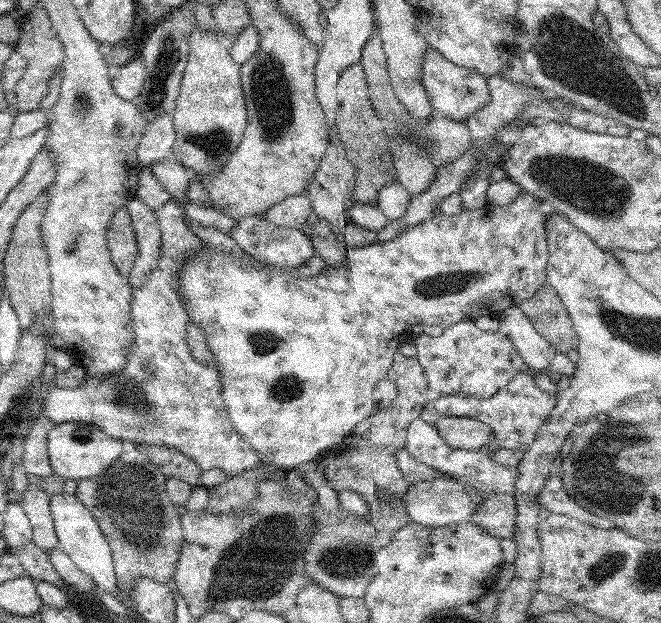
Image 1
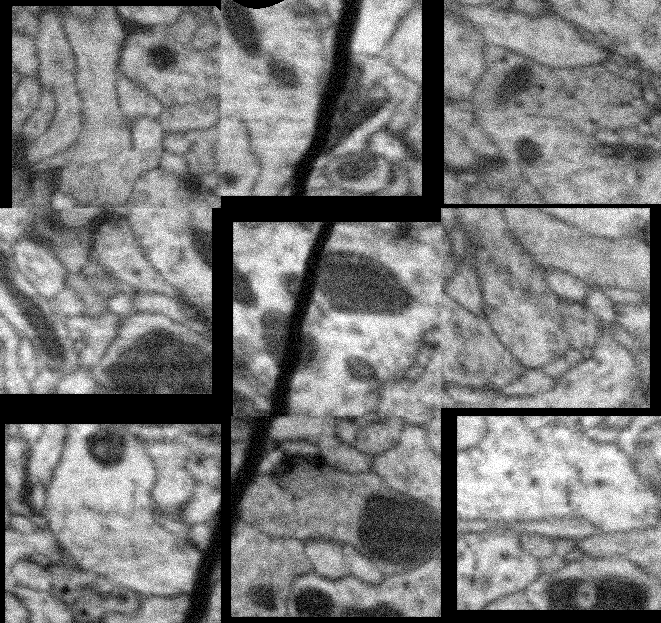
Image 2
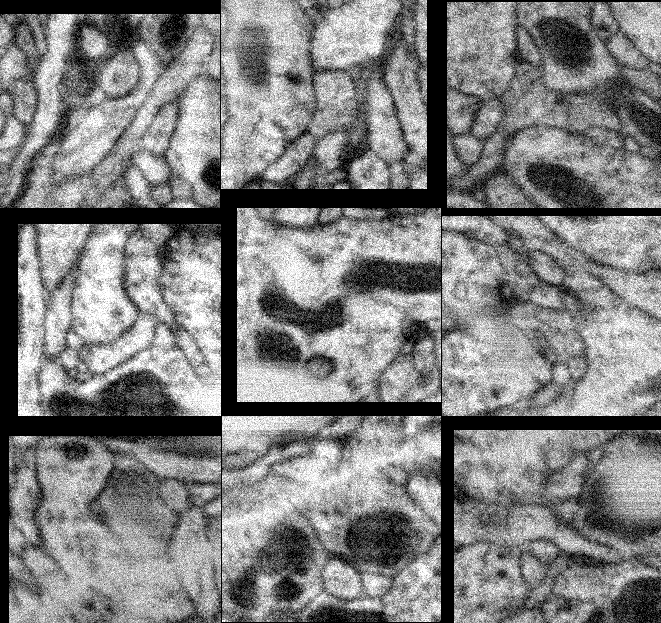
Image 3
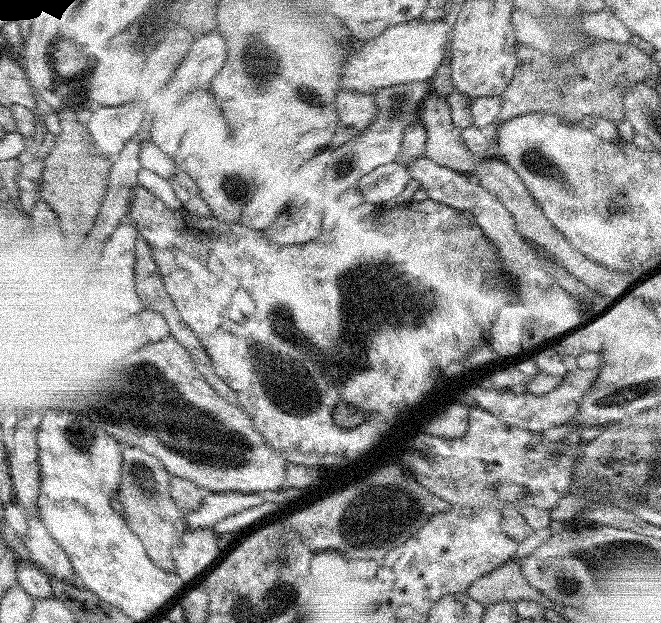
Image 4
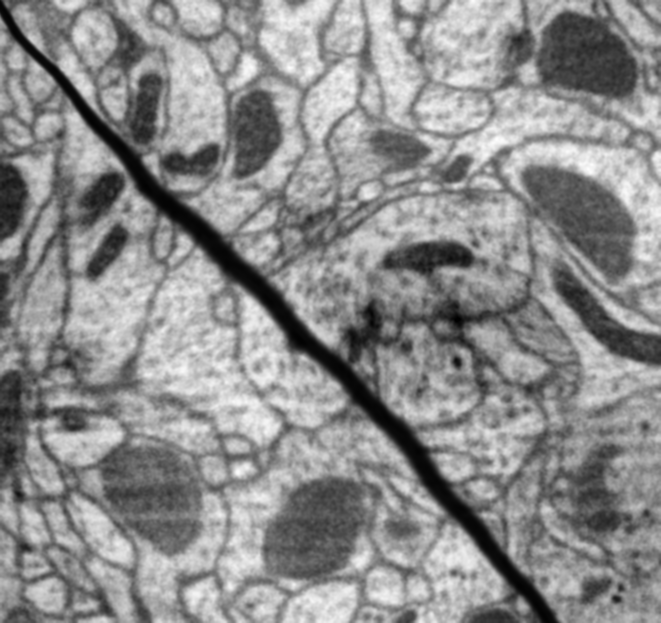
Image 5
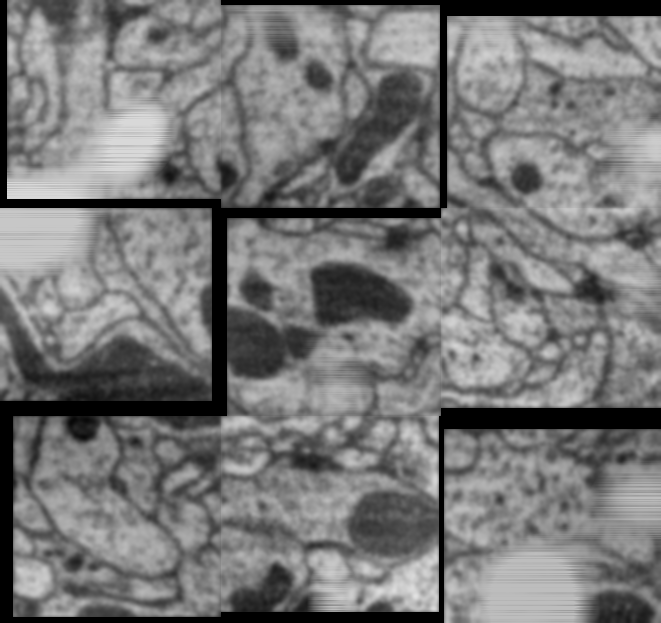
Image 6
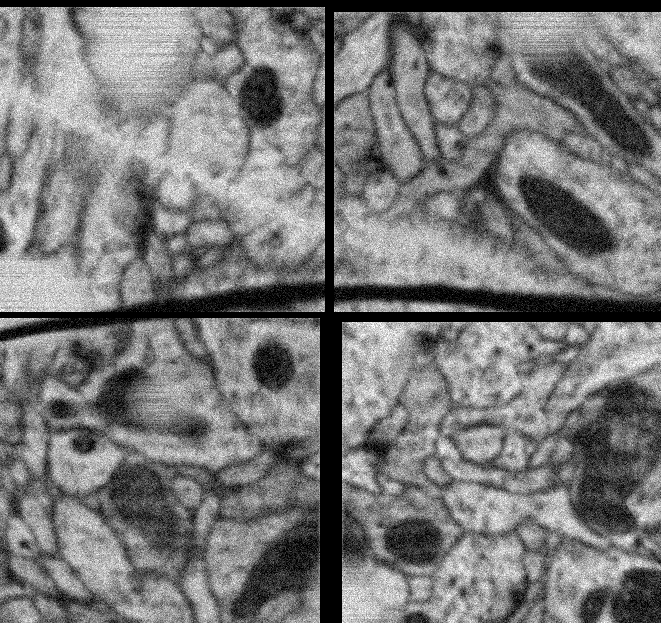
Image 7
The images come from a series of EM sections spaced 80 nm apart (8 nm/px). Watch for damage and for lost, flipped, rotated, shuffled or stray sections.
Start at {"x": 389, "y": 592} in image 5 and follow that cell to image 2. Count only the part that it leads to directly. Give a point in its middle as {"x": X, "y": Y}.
{"x": 328, "y": 560}

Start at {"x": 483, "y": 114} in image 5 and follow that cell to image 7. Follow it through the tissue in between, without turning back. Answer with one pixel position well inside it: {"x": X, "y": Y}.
{"x": 448, "y": 99}

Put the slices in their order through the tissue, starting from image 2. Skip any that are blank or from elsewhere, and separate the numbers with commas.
2, 6, 4, 3, 7, 1, 5

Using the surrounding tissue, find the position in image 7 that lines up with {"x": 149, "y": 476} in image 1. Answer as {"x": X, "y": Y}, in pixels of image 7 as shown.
{"x": 160, "y": 481}

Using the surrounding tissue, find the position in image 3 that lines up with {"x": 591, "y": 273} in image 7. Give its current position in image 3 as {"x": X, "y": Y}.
{"x": 595, "y": 253}

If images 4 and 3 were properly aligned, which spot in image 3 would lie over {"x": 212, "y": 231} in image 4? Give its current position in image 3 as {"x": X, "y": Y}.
{"x": 208, "y": 229}

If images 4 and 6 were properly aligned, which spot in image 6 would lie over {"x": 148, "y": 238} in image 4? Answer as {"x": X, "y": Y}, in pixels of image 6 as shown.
{"x": 115, "y": 214}

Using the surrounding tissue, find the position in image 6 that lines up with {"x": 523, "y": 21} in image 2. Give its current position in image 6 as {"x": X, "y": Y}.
{"x": 560, "y": 36}

